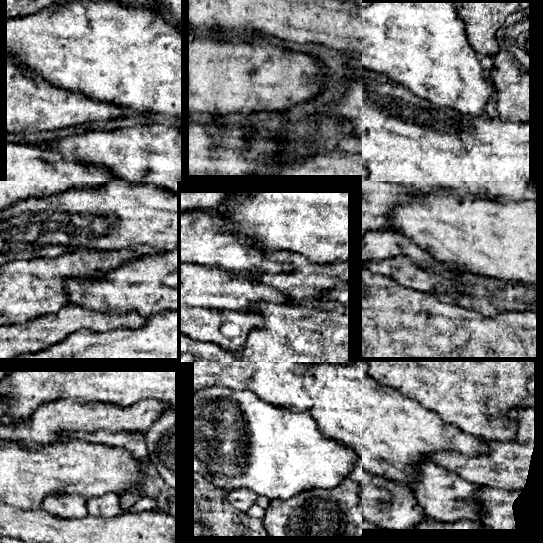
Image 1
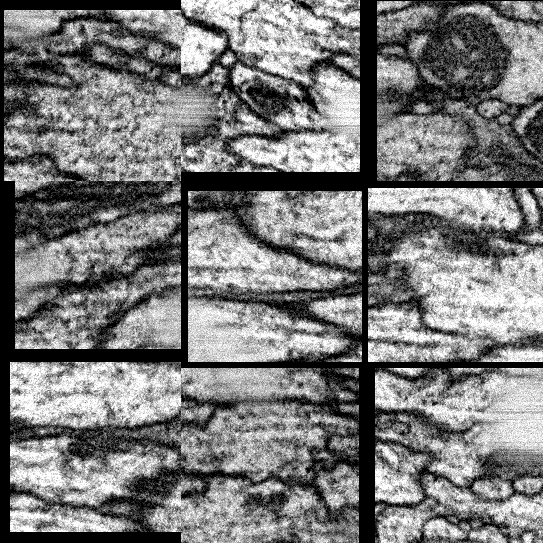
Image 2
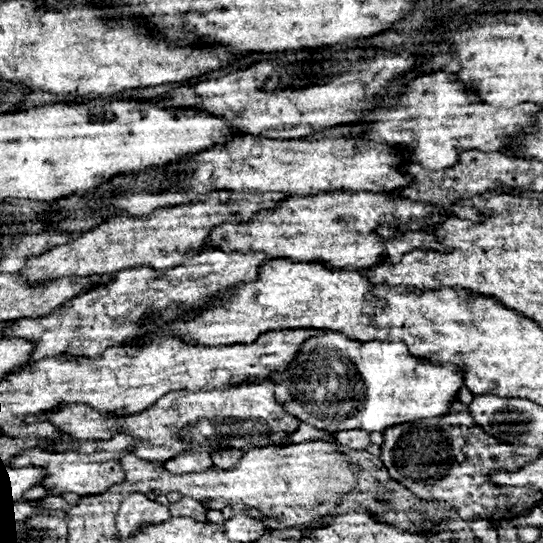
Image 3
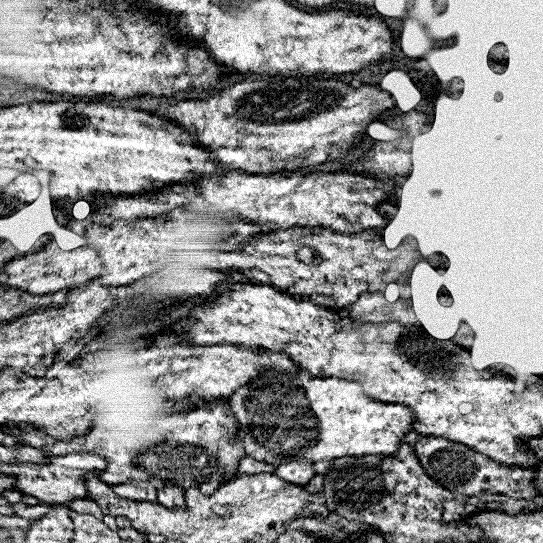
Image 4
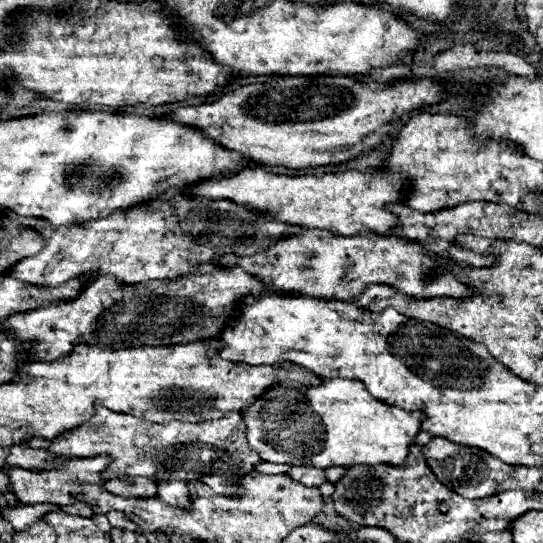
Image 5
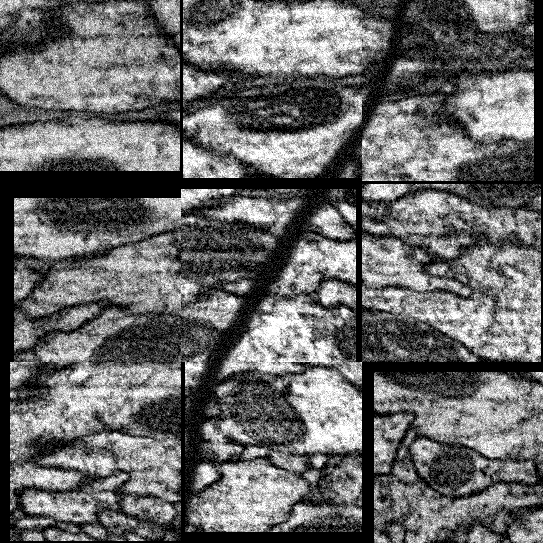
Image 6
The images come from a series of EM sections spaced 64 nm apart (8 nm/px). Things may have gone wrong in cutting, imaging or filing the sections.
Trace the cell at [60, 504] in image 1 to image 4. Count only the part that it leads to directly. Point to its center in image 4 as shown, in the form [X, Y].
[144, 492]

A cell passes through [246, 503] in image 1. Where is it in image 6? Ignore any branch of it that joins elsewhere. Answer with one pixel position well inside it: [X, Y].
[292, 463]

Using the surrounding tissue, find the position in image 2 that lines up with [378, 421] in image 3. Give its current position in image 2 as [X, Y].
[522, 95]

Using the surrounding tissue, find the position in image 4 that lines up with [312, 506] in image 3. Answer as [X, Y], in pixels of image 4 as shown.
[243, 542]

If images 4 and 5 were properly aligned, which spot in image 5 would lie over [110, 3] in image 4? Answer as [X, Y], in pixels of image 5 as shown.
[109, 14]

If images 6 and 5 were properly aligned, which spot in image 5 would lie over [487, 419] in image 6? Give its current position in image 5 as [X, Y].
[508, 423]

